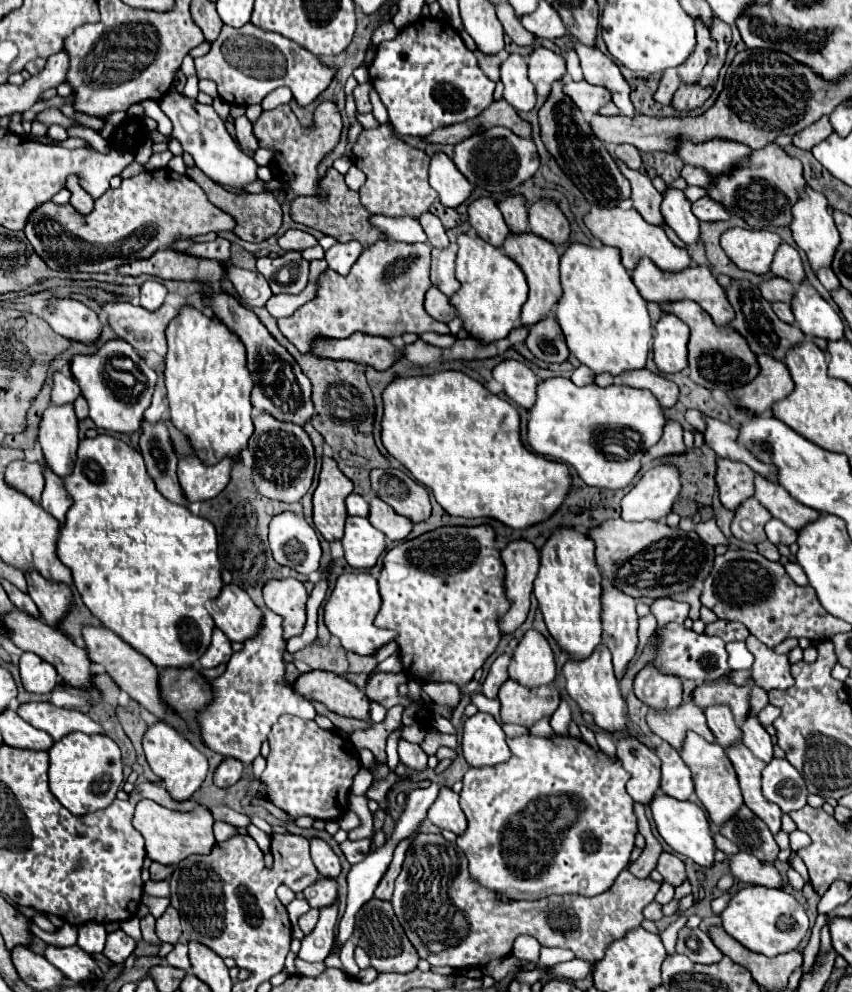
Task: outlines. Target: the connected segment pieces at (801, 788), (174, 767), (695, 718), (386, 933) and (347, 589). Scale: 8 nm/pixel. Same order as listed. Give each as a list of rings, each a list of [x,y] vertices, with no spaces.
[[[772,759],[766,769],[762,771],[762,795],[776,803],[780,807],[782,813],[790,813],[790,811],[796,811],[796,809],[802,809],[806,805],[806,797],[808,797],[808,791],[806,791],[806,785],[800,777],[800,773],[786,761],[786,759]]]
[[[160,721],[160,723],[148,727],[148,731],[144,735],[144,753],[146,753],[150,769],[162,779],[166,791],[170,793],[170,797],[174,801],[190,799],[194,795],[194,791],[198,791],[202,781],[206,779],[206,773],[208,773],[206,757],[168,723]]]
[[[692,701],[682,703],[680,707],[670,709],[670,711],[650,709],[646,715],[646,721],[648,721],[650,731],[654,735],[658,735],[660,739],[664,739],[666,743],[670,743],[676,751],[680,751],[682,741],[688,731],[694,731],[700,737],[704,737],[706,741],[714,743],[714,735],[706,725],[704,711],[700,707],[696,707]]]
[[[378,899],[368,901],[356,917],[356,927],[354,927],[352,939],[358,947],[362,947],[366,951],[372,967],[380,973],[410,973],[418,965],[418,953],[410,945],[390,901],[378,901]]]
[[[342,573],[336,581],[332,595],[328,597],[328,601],[324,605],[324,623],[326,623],[328,631],[334,637],[338,637],[340,645],[346,651],[352,651],[352,653],[358,653],[364,657],[372,657],[378,653],[378,649],[396,641],[396,637],[398,637],[396,631],[380,629],[374,625],[380,605],[382,605],[382,599],[378,593],[378,583],[370,573]]]

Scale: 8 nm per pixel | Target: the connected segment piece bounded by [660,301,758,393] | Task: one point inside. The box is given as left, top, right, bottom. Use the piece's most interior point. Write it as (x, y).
(718, 359)

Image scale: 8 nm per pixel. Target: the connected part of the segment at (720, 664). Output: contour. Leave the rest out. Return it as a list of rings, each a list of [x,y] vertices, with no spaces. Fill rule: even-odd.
[[[666,625],[658,631],[658,647],[652,663],[664,673],[674,673],[680,679],[692,679],[696,683],[716,681],[728,671],[728,651],[722,639],[698,635],[684,625]]]

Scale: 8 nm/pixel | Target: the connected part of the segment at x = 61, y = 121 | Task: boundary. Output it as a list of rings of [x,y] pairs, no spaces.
[[[50,108],[38,113],[35,117],[36,120],[43,122],[47,126],[58,124],[68,129],[73,125],[80,125],[79,122],[66,117],[58,108]]]

